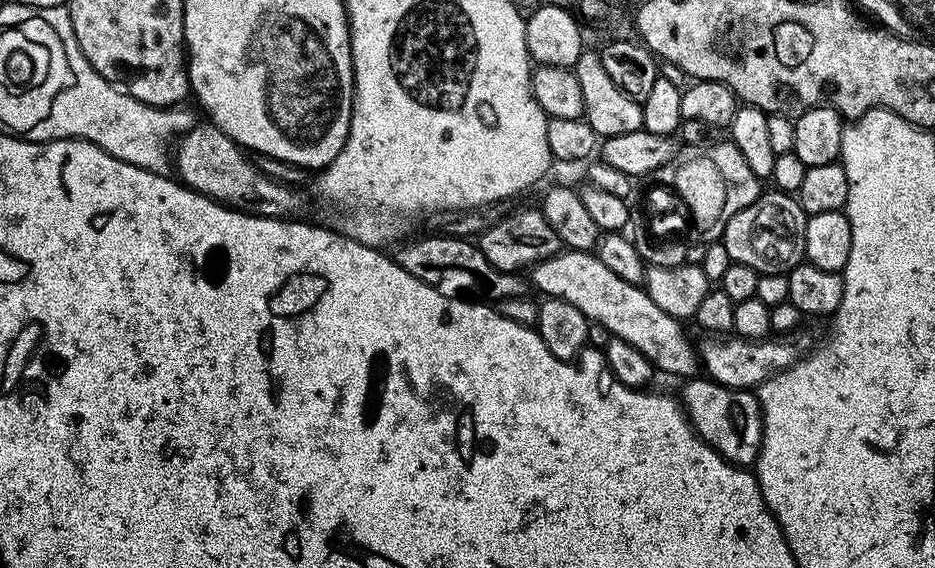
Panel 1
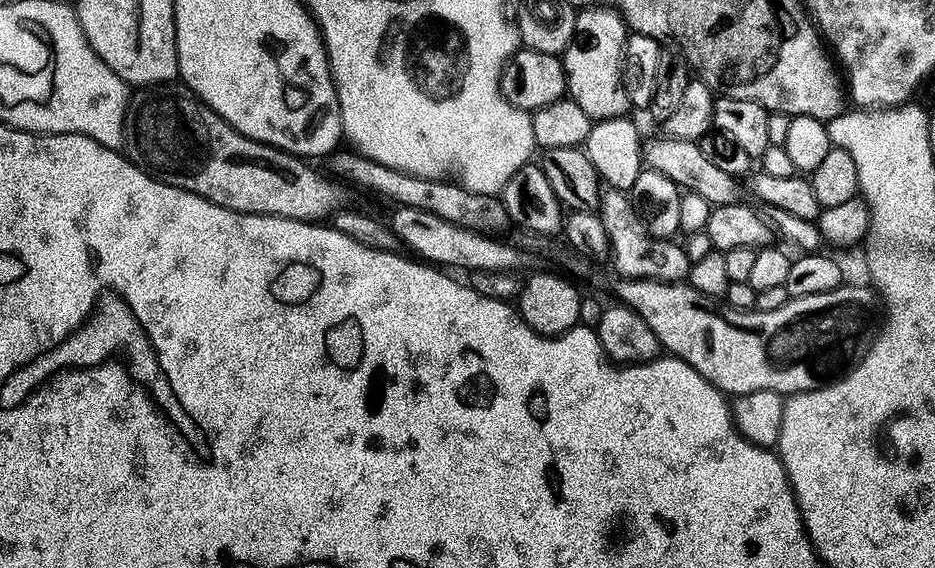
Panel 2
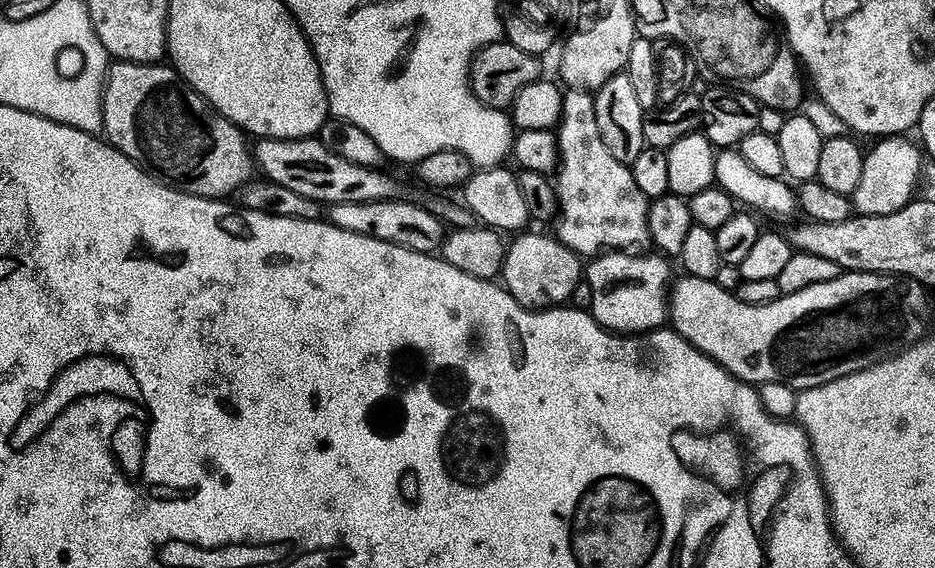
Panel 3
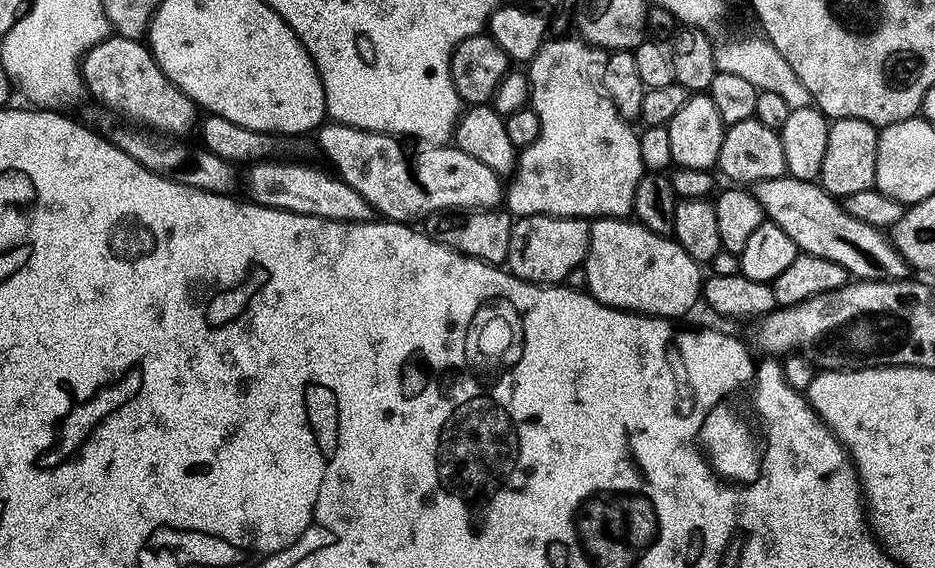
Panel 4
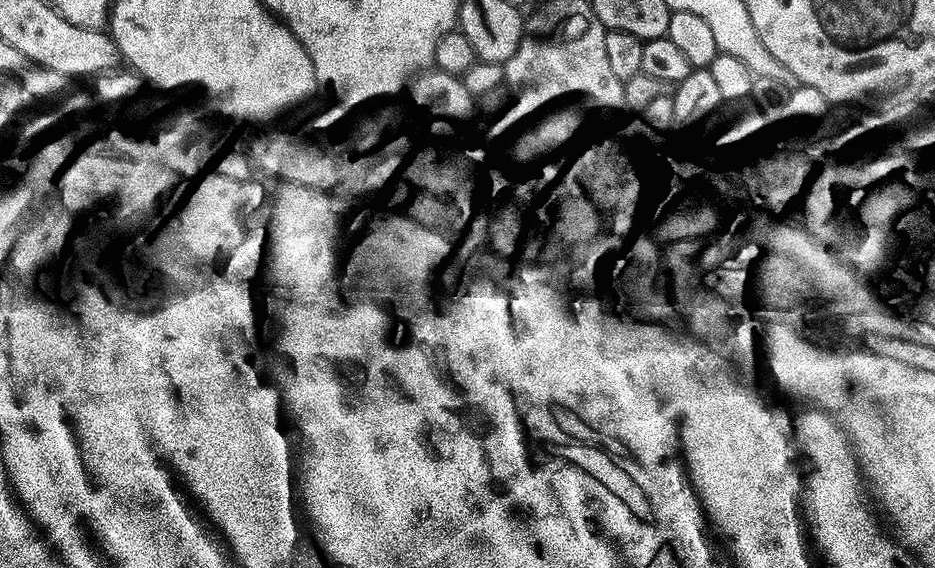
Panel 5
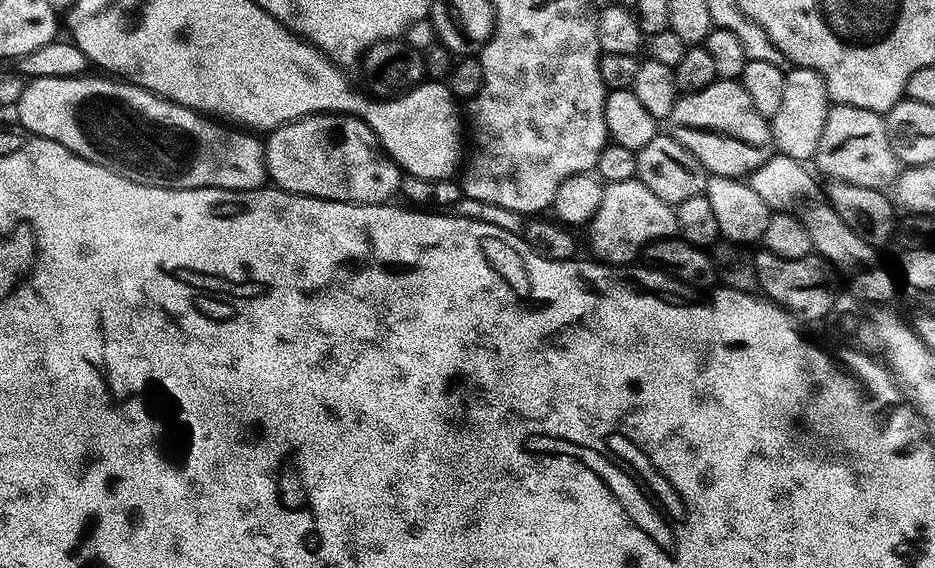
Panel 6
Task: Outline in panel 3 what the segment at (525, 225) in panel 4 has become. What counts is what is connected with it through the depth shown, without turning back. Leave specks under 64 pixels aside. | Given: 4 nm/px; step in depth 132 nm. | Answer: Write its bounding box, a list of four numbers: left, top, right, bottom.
[502,231,582,310]

